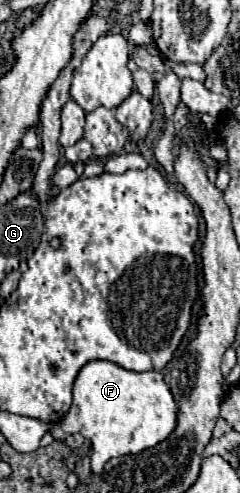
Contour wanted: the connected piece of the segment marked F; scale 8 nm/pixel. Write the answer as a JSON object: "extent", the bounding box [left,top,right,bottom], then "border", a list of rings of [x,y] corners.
{"extent":[59,361,177,473],"border":[[[91,361],[81,369],[73,387],[73,405],[59,423],[69,435],[81,433],[93,445],[91,469],[101,473],[111,457],[141,453],[167,439],[177,427],[177,403],[163,373],[127,371],[109,361]]]}

